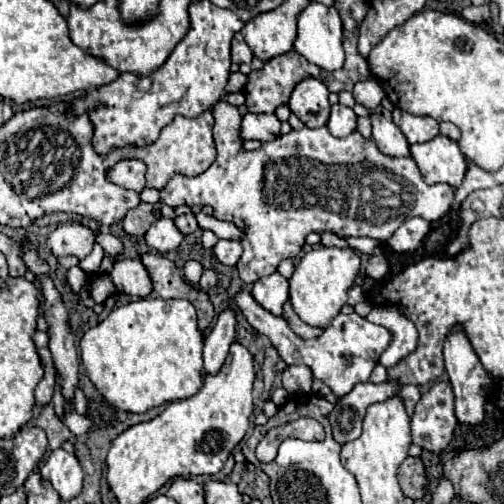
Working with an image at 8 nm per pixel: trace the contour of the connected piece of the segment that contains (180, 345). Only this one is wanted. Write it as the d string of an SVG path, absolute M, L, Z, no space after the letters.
M138 300L116 308L106 320L90 328L80 342L80 358L92 384L120 410L142 414L154 406L186 400L204 386L202 332L196 322L196 308L188 300Z

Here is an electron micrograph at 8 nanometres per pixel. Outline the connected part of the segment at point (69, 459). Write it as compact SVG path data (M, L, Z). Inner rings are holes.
M62 448L52 450L40 466L40 474L56 488L62 500L72 500L82 490L82 466L74 454L68 454Z

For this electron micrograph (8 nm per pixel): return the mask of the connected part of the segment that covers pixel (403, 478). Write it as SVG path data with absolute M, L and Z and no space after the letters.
M408 456L400 464L398 482L400 482L400 488L402 488L404 496L408 496L408 498L422 498L424 486L426 486L426 474L424 474L424 466L422 466L420 458Z

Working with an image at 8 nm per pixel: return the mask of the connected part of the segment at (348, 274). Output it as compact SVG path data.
M318 246L302 256L290 278L290 302L296 314L310 326L326 328L326 324L346 304L348 290L360 272L360 256L354 248Z

